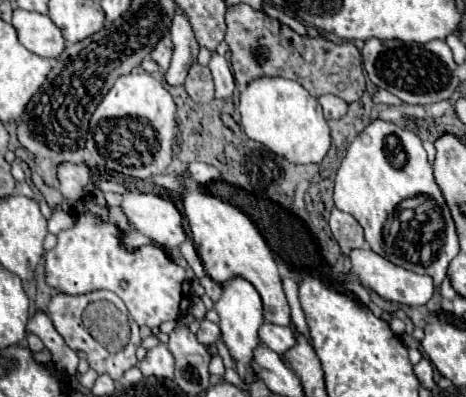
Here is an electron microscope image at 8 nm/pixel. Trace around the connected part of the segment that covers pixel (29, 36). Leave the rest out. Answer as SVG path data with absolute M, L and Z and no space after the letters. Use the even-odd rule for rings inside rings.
M16 7L12 11L12 25L18 33L18 41L32 53L42 57L58 57L64 51L64 37L48 15Z

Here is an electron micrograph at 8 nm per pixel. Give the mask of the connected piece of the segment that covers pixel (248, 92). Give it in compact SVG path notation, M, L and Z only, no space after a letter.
M258 77L250 81L240 93L240 115L242 127L252 141L268 141L268 149L292 163L320 163L330 149L330 127L322 115L322 107L300 83L284 77Z

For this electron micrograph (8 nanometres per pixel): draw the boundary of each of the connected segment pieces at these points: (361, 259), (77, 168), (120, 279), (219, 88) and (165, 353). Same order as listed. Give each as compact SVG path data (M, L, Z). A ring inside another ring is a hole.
M354 249L354 251L350 251L350 261L352 261L352 273L362 281L362 285L368 287L368 289L374 289L380 297L384 297L388 301L396 301L400 305L422 307L434 295L434 281L432 281L432 277L410 273L408 269L392 265L384 257L376 255L374 251Z
M64 163L58 169L58 179L60 179L60 193L64 199L80 199L84 185L90 181L88 167L84 165L74 165L74 163Z
M88 203L88 209L92 213L86 217L76 217L76 227L58 233L56 247L46 251L44 259L48 285L70 295L110 289L122 297L128 313L138 325L148 325L152 329L164 321L178 319L182 315L182 303L184 311L188 311L191 281L188 281L184 269L154 247L138 247L138 251L128 251L122 243L120 229L106 217L108 207ZM122 283L126 283L126 287L122 287Z
M212 51L208 67L210 67L210 71L212 71L216 97L218 97L218 99L230 99L230 97L232 97L232 91L234 91L234 75L232 75L232 71L230 71L228 61L226 61L224 57L220 57L216 51Z
M164 343L156 345L142 359L142 375L158 379L174 379L174 357Z

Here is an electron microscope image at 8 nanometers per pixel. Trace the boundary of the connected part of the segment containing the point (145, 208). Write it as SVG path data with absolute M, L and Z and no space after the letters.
M126 191L122 193L120 207L136 231L150 239L156 239L162 245L178 247L186 239L182 215L172 201L166 201L152 193Z

